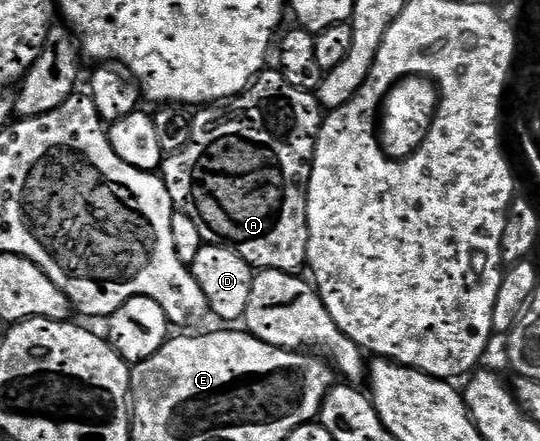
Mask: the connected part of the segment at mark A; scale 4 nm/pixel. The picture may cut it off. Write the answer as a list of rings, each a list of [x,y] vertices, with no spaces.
[[[266,68],[251,84],[244,89],[238,97],[230,97],[229,100],[215,105],[207,105],[198,108],[192,114],[193,134],[186,146],[177,153],[170,153],[164,158],[159,170],[160,176],[165,182],[167,191],[173,200],[176,212],[188,215],[195,219],[195,227],[199,227],[199,235],[206,245],[222,245],[233,249],[255,271],[274,269],[284,273],[297,273],[306,268],[309,260],[309,224],[307,223],[307,191],[311,179],[311,167],[315,155],[315,143],[321,130],[323,110],[317,101],[316,92],[308,93],[299,87],[291,87],[287,79],[276,68]]]

